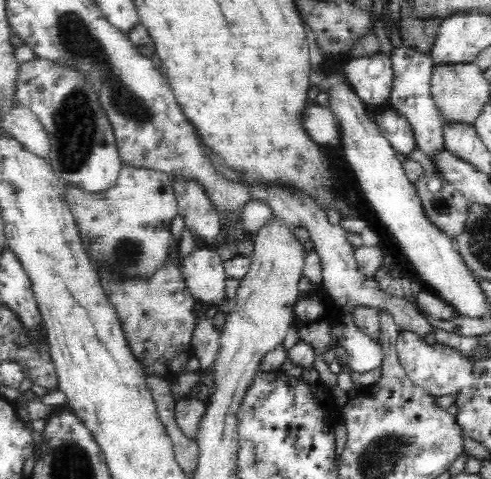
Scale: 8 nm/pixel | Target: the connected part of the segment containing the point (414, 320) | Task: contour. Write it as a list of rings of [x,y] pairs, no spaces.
[[[253,186],[250,190],[251,198],[266,202],[273,211],[275,217],[279,217],[285,225],[293,227],[303,227],[313,242],[314,249],[320,256],[322,264],[322,286],[337,306],[337,310],[342,310],[345,314],[351,314],[356,306],[366,306],[385,311],[393,317],[393,321],[399,329],[415,332],[424,337],[429,334],[433,327],[429,322],[411,305],[406,299],[394,297],[379,288],[379,283],[375,279],[366,277],[359,269],[354,257],[353,245],[347,240],[347,232],[341,225],[332,225],[327,221],[327,215],[317,203],[309,197],[299,193],[291,193],[282,188],[270,188],[269,186]]]

